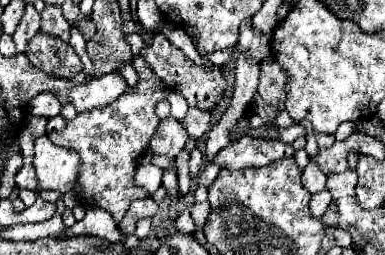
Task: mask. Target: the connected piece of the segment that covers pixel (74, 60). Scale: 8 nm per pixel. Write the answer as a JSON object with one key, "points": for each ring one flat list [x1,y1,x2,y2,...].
{"points":[[44,31,36,33,36,37,28,41,26,57,32,61,32,65,36,65,36,69,42,69,52,77,70,79,82,71,82,61,72,45]]}

